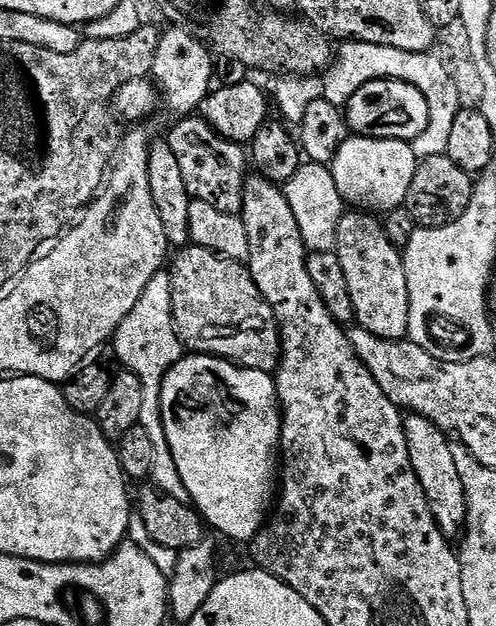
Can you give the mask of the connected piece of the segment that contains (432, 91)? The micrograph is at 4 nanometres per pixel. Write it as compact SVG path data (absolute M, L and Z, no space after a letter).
M347 41L338 48L333 62L322 76L324 83L323 98L333 105L346 108L349 97L374 79L400 79L425 93L425 101L429 101L429 113L431 114L430 130L435 131L435 140L431 147L422 149L422 158L428 159L434 155L446 155L449 132L453 130L453 121L461 110L459 95L452 78L445 73L444 66L435 53L425 51L406 51L405 49L393 49L385 45L373 45L372 43L357 43Z

